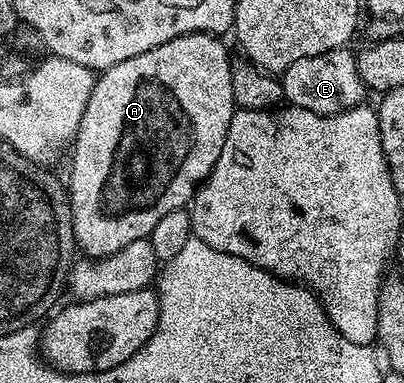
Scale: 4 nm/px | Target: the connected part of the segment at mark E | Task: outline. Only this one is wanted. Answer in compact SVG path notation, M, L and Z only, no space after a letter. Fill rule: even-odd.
M339 47L330 53L318 53L318 57L302 57L282 72L284 99L291 106L306 109L319 115L337 115L365 102L366 88L358 73L356 55Z

